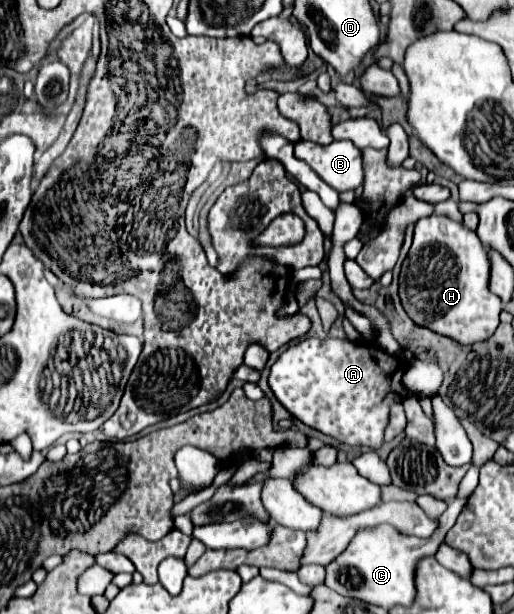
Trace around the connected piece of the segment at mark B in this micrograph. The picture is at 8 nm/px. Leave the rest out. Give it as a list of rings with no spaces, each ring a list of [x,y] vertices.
[[[300,141],[294,155],[310,163],[310,167],[340,193],[358,189],[364,183],[362,153],[350,141],[334,141],[330,145]]]

